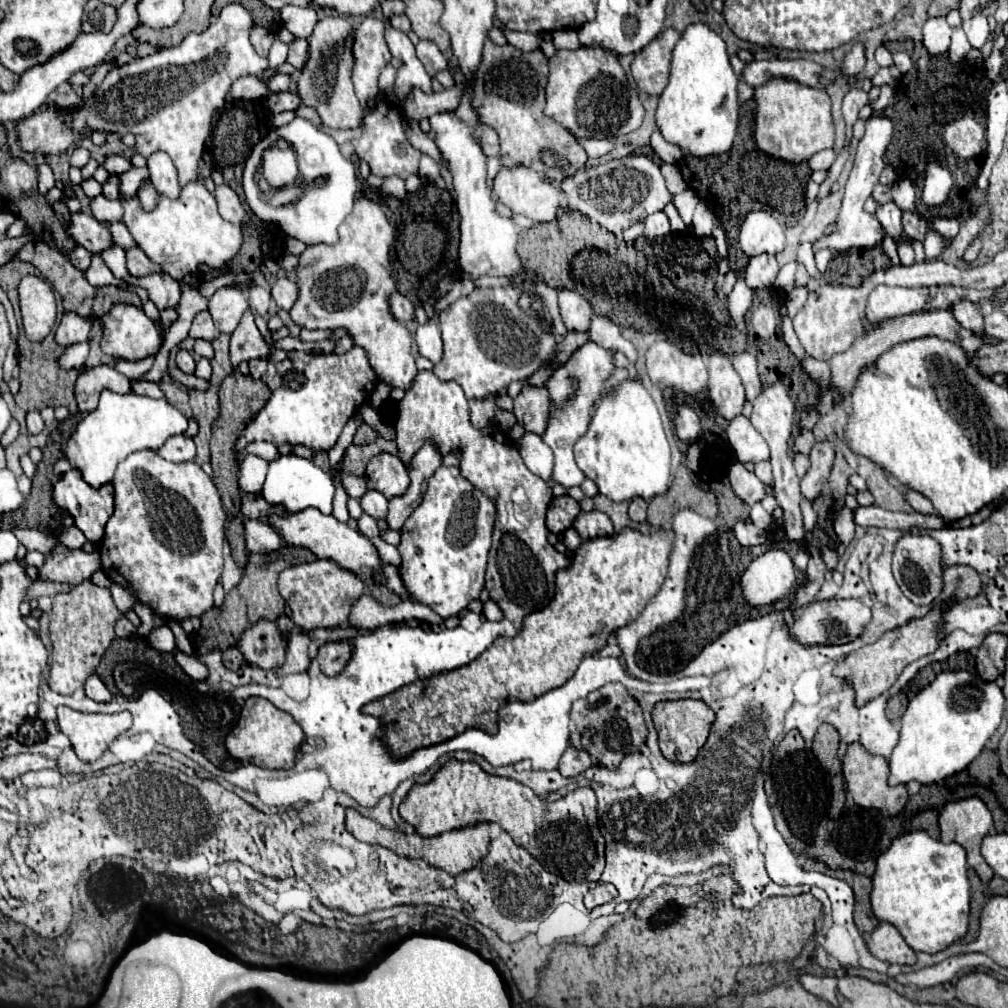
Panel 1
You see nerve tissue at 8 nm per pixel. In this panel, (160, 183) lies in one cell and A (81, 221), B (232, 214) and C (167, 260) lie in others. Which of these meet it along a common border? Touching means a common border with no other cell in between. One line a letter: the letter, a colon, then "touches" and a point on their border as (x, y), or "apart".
A: apart
B: apart
C: touches (171, 197)

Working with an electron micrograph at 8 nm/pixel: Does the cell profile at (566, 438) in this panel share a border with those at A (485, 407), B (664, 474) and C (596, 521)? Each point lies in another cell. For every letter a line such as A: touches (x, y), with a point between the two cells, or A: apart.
A: apart
B: touches (583, 435)
C: apart

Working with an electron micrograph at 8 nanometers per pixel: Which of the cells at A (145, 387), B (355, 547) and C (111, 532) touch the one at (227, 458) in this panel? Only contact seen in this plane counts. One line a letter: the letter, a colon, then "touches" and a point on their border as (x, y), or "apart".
A: apart
B: touches (240, 506)
C: touches (222, 505)

